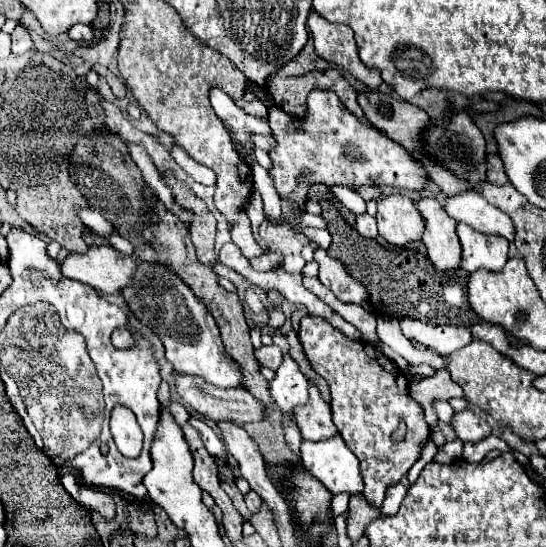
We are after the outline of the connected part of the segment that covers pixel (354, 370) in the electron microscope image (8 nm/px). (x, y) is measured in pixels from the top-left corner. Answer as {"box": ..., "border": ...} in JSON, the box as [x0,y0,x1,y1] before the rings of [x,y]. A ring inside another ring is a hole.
{"box":[299,315,429,507],"border":[[[307,315],[301,319],[299,341],[315,373],[319,373],[331,389],[333,423],[345,439],[347,447],[359,457],[365,481],[365,499],[379,507],[385,489],[401,481],[401,477],[419,459],[421,445],[429,439],[429,427],[423,411],[407,391],[405,375],[377,347],[367,341],[351,341],[329,321]],[[401,429],[401,437],[393,437]]]}

